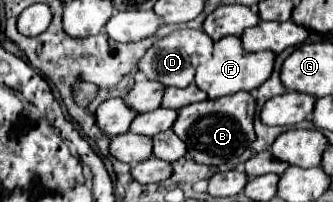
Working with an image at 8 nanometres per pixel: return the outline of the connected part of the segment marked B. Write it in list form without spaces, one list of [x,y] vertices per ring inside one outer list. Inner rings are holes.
[[[238,92],[232,96],[222,96],[216,100],[206,100],[198,104],[184,106],[178,112],[178,120],[174,122],[174,130],[180,140],[184,140],[188,154],[198,164],[218,166],[230,158],[240,156],[254,142],[254,116],[256,116],[256,100],[250,92]]]

